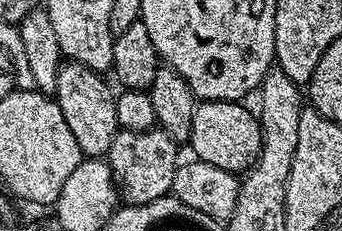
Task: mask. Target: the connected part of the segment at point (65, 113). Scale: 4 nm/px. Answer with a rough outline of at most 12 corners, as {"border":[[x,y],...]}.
{"border":[[61,62],[54,98],[81,156],[107,156],[121,130],[101,72]]}

